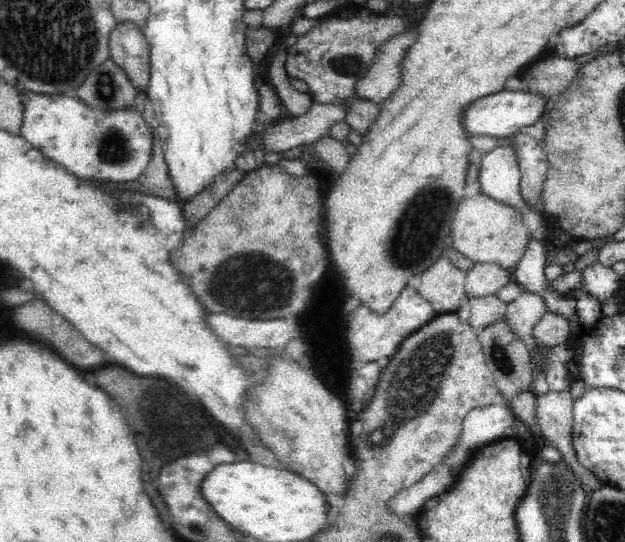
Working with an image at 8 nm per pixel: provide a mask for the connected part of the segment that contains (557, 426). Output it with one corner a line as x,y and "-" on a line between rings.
569,389
555,393
547,392
536,398
536,425
543,437
553,443
561,455
562,463
567,465
581,480
582,486
590,493
599,491
604,483
577,461
572,446
573,397

